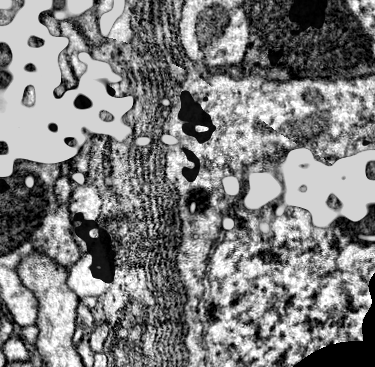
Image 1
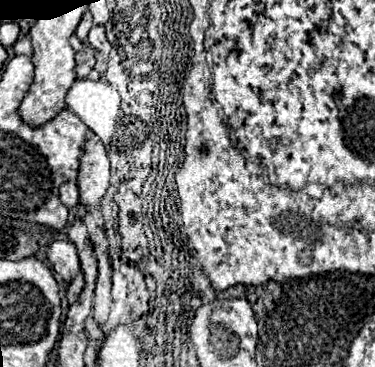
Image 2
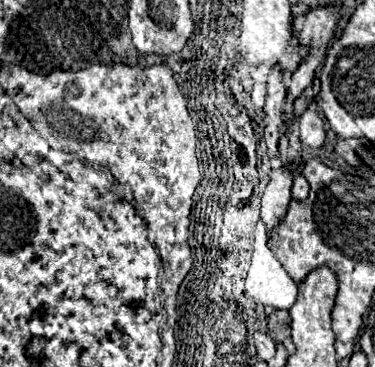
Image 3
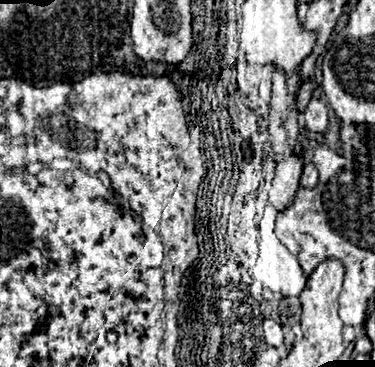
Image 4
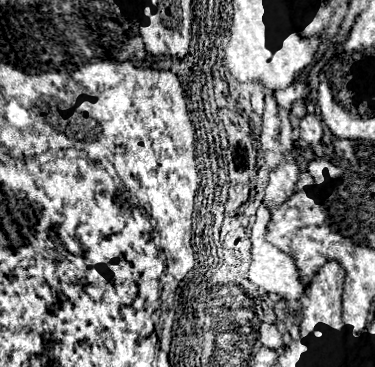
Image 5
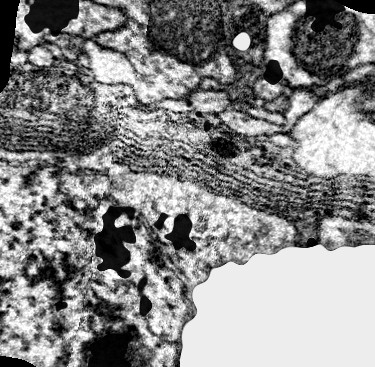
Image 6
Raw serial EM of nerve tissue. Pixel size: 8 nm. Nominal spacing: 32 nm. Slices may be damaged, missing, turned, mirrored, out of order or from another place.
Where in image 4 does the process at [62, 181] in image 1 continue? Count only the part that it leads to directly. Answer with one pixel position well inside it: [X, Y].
[309, 179]

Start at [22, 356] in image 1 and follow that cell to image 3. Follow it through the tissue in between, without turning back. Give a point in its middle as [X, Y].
[358, 363]

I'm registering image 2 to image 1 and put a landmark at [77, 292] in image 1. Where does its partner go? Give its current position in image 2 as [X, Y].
[78, 86]

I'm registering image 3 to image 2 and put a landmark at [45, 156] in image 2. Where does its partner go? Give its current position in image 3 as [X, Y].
[315, 230]

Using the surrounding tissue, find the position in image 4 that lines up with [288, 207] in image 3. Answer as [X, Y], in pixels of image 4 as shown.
[295, 198]

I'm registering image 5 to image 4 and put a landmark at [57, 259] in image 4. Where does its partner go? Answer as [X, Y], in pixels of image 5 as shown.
[63, 251]

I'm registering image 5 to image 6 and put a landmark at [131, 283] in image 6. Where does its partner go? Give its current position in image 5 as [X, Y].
[91, 222]

